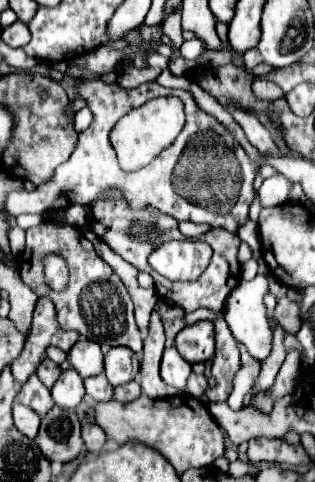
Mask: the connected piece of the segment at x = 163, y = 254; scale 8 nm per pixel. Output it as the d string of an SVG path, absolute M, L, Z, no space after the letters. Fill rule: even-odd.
M170 241L150 255L150 265L172 281L196 281L208 267L212 249L202 241Z

